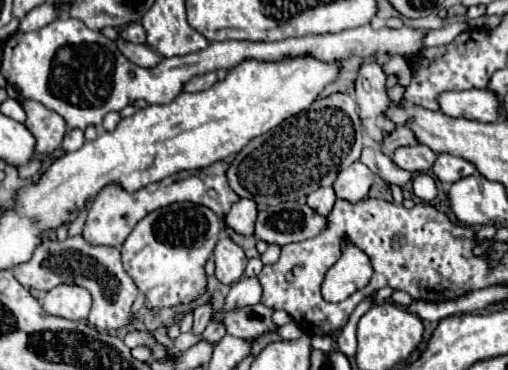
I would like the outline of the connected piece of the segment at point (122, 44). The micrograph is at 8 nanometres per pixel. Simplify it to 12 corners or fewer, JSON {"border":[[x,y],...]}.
{"border":[[118,38],[120,52],[142,68],[154,68],[160,56],[146,44]]}

